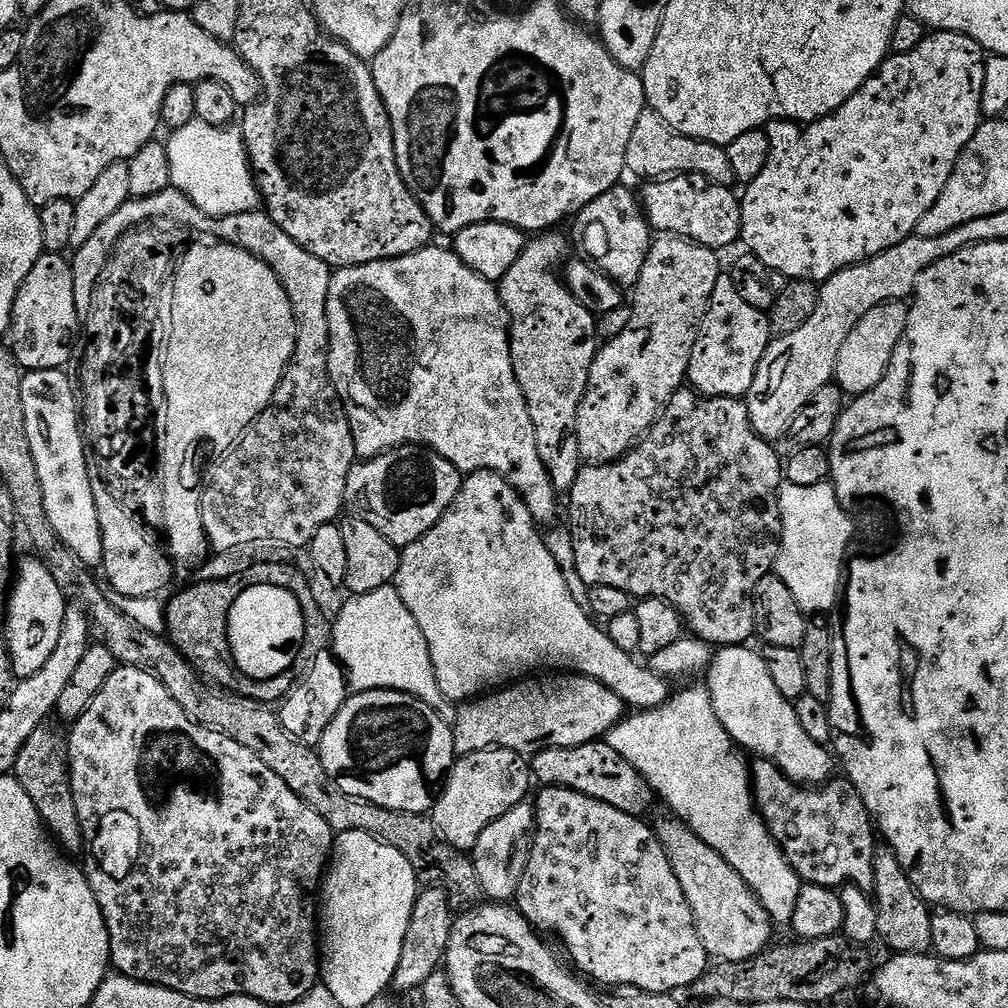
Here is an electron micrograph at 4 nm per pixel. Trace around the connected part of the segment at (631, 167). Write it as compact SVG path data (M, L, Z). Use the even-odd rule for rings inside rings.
M645 107L642 118L634 126L630 146L626 146L626 169L636 176L648 176L649 181L687 174L692 178L703 178L714 184L732 186L737 183L734 170L730 168L728 149L722 144L711 144L698 138L683 136L656 113L653 108Z

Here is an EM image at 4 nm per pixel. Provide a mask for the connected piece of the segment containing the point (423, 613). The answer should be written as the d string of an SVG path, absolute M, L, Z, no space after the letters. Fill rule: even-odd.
M482 470L481 472L467 473L463 477L460 492L454 498L452 505L446 510L446 514L442 514L442 518L438 518L436 525L426 534L422 534L422 538L418 538L418 542L408 544L401 551L400 565L398 566L394 587L396 593L402 598L402 602L406 602L406 610L410 610L410 614L414 614L414 622L418 622L418 626L426 638L442 694L446 694L446 698L453 702L467 702L481 694L487 694L495 689L505 687L527 677L529 674L539 673L541 670L567 670L569 673L589 676L598 682L602 682L607 688L614 690L624 700L625 705L631 706L633 709L647 710L663 704L670 695L669 681L660 673L652 671L651 667L639 668L632 661L635 660L633 653L623 652L618 650L618 646L614 646L614 642L608 636L607 631L589 615L581 601L581 605L576 601L576 596L572 593L572 588L568 585L568 580L564 577L559 562L552 557L551 550L544 545L544 540L540 537L539 531L541 532L541 529L538 527L535 518L530 514L526 502L516 493L514 486L510 484L507 478L490 470Z

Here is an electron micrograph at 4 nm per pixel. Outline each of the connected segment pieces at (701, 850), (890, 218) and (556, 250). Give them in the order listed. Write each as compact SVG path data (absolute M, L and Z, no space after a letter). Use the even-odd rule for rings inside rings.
M671 819L655 821L654 831L658 842L664 844L666 858L670 866L674 866L674 875L678 882L682 882L682 894L686 894L686 902L690 902L698 938L702 938L702 946L708 951L709 957L720 962L742 962L754 958L769 947L771 940L768 939L772 936L774 921L768 917L768 912L750 890L750 886L746 886L742 874L738 874L738 870L734 870L734 866L730 866L730 862L726 862L726 858L722 858L718 850L706 846L706 842L702 842L702 838L698 838L698 834L694 834L694 830L690 830L683 820Z
M933 31L925 35L918 46L909 52L897 52L889 55L882 66L866 81L837 112L832 112L820 120L811 121L803 132L799 123L790 120L773 120L766 131L770 138L770 162L762 169L762 174L754 178L742 192L740 209L742 210L742 230L740 240L747 251L756 256L771 272L787 276L789 281L810 280L823 282L829 280L838 270L849 268L851 264L861 264L863 260L882 254L882 250L890 250L890 246L898 246L908 236L913 235L922 222L922 214L938 202L946 182L950 182L950 174L959 162L964 147L974 138L981 126L984 111L982 110L982 84L984 82L984 61L986 53L978 41L961 32Z
M549 230L533 235L525 243L518 262L499 280L498 287L508 312L514 374L524 391L530 422L534 422L538 458L542 458L542 466L546 466L546 474L550 474L557 493L567 494L572 491L582 467L578 450L578 406L588 385L598 339L597 317L574 298L558 271L569 255L568 240L558 233Z

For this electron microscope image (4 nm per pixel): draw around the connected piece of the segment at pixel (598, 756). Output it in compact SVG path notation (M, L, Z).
M593 742L573 748L543 748L531 757L530 767L537 785L569 788L598 802L606 802L631 816L643 817L644 811L654 801L652 787L642 773L630 766L630 762L626 762L618 750L610 750L607 742Z

